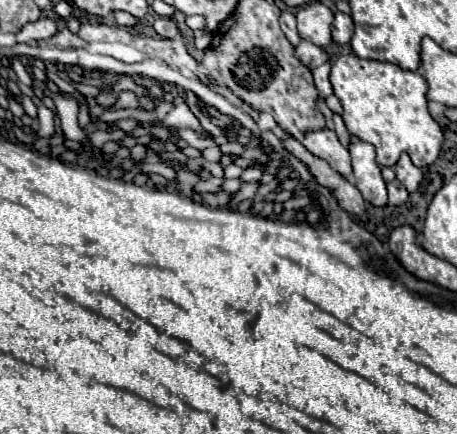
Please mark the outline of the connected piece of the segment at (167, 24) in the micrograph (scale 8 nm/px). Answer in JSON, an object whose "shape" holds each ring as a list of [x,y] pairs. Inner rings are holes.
{"shape":[[[165,17],[155,19],[153,29],[155,29],[161,37],[165,37],[165,39],[173,39],[173,37],[177,37],[177,33],[179,33],[179,25],[177,25],[177,21],[173,21],[173,19],[165,19]]]}

